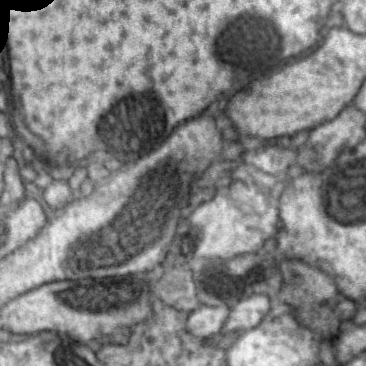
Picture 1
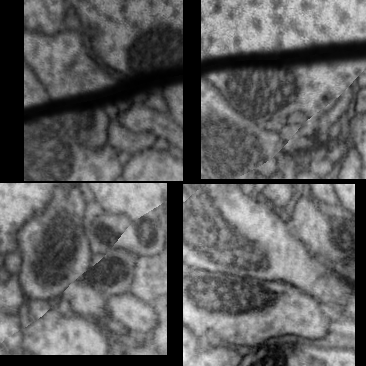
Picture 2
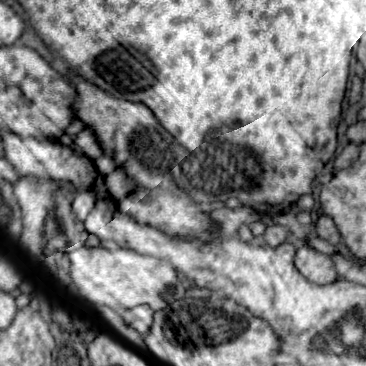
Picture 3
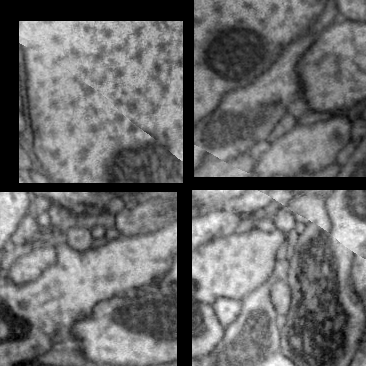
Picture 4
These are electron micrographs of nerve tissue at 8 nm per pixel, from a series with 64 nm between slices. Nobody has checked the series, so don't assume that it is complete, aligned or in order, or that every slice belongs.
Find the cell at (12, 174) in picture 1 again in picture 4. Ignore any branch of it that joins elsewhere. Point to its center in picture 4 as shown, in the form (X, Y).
(28, 227)

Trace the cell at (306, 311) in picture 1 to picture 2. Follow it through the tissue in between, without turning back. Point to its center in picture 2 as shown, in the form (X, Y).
(55, 252)

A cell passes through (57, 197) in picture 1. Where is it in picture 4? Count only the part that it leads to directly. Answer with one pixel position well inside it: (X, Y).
(78, 238)

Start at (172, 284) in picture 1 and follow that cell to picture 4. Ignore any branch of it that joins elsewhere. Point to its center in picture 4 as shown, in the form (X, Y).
(227, 310)

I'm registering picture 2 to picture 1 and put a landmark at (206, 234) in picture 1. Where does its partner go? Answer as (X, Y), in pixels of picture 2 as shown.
(153, 191)

